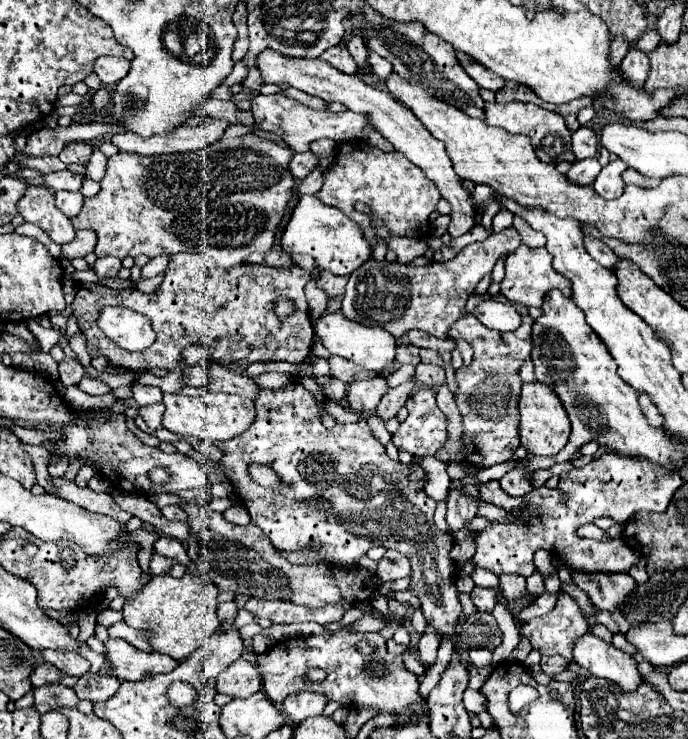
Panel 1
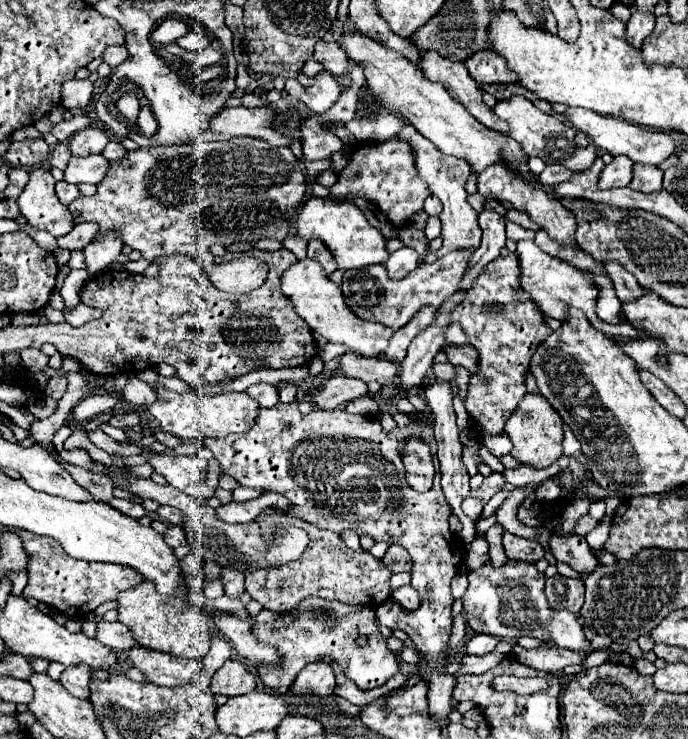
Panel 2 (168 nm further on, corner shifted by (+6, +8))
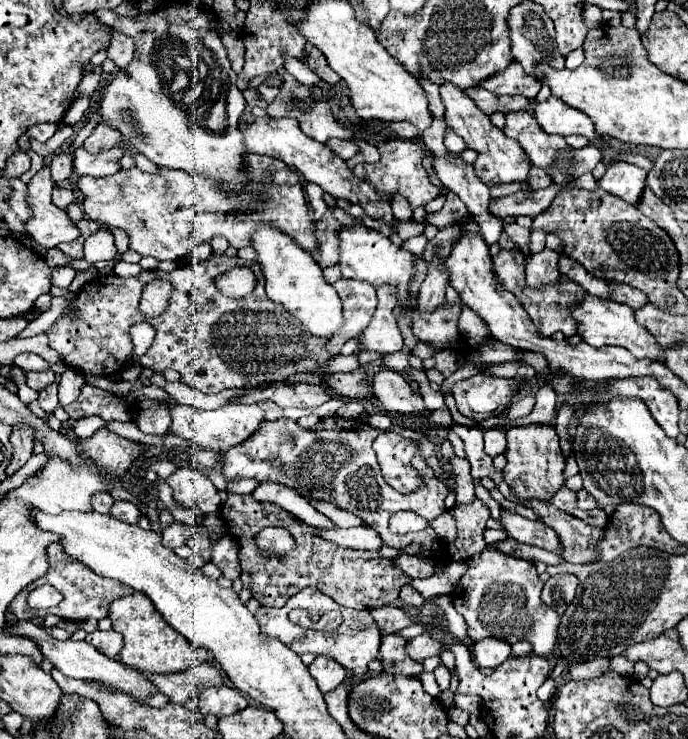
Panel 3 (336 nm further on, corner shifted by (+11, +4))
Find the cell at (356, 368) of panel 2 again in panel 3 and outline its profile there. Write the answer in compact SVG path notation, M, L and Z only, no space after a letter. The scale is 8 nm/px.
M379 370L371 378L371 390L375 398L383 404L389 412L401 412L405 416L415 416L425 412L425 404L421 394L413 394L409 384L399 372L393 370Z

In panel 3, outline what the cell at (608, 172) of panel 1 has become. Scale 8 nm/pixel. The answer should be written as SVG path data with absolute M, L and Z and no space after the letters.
M611 162L605 176L599 180L599 186L609 194L627 200L629 204L637 204L645 188L645 178L647 172L633 164Z

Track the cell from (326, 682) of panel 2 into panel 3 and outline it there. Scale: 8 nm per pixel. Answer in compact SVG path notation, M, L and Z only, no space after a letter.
M317 656L315 662L309 666L309 674L317 680L319 690L323 694L329 690L335 690L347 678L345 668L341 668L341 664L337 664L327 656Z

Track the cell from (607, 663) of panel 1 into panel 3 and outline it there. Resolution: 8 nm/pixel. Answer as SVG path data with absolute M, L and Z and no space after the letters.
M487 546L485 552L469 558L469 570L461 576L451 600L455 610L465 618L467 634L473 642L489 636L509 644L527 640L535 656L549 656L559 640L561 616L543 604L541 590L543 582L533 562L505 556Z

